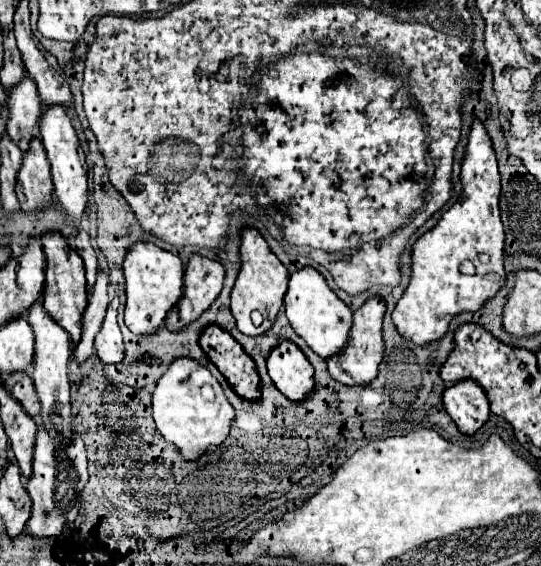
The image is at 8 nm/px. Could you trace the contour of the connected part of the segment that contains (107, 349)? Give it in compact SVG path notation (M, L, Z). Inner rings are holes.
M113 299L107 309L103 327L95 339L95 349L103 363L119 363L125 355L121 329L117 325L117 307L119 307L119 299Z

